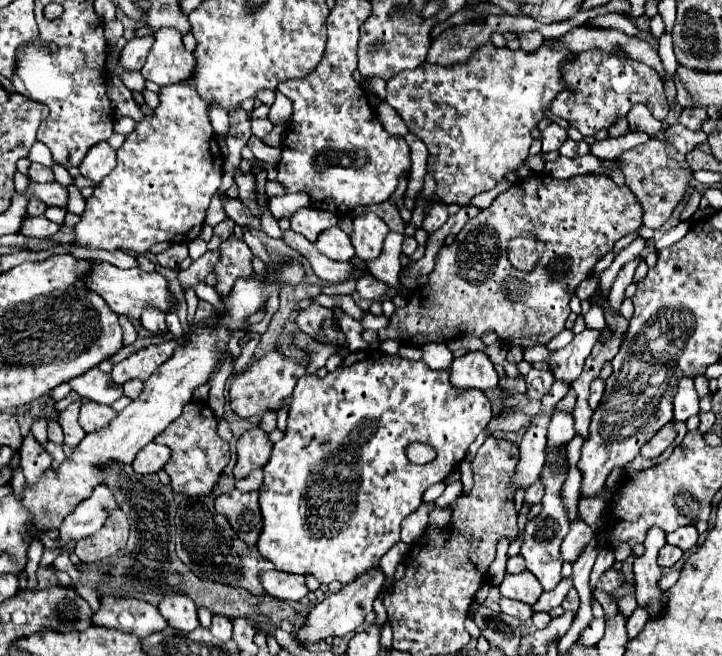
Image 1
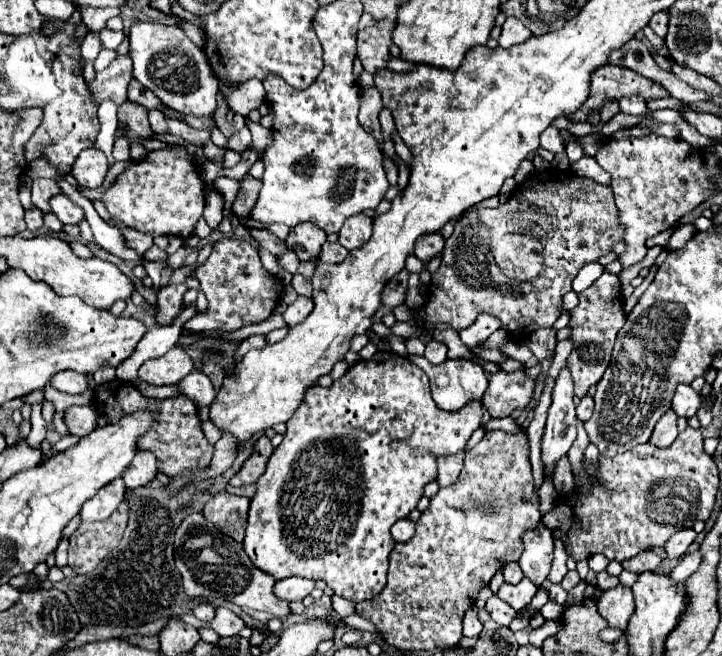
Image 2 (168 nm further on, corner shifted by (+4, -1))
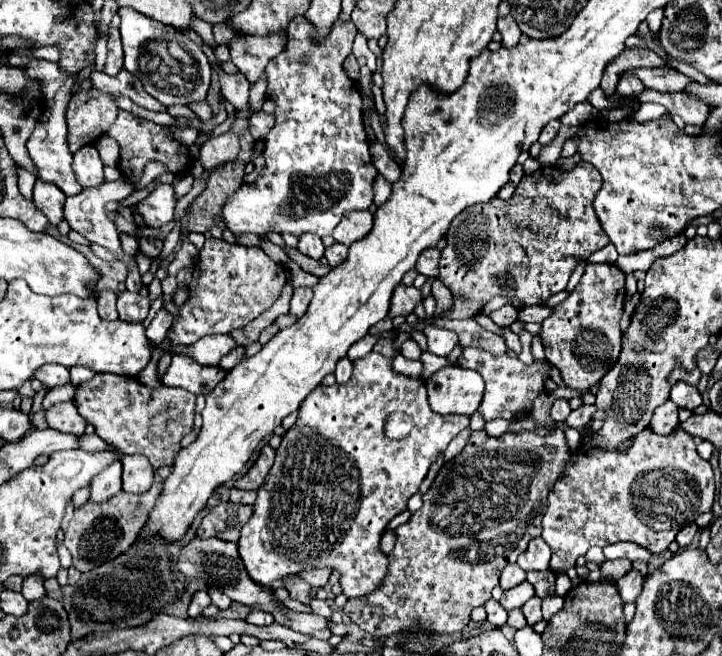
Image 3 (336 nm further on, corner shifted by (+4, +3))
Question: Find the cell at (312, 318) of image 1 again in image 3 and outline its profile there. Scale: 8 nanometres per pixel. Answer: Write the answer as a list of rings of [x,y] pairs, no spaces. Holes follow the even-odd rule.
[[[297,288],[295,294],[293,294],[293,298],[291,298],[291,310],[289,310],[289,314],[295,316],[295,318],[303,316],[311,298],[313,298],[313,290],[311,288]]]

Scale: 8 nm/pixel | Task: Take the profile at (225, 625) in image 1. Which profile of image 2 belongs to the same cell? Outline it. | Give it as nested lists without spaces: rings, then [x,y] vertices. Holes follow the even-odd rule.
[[[201,602],[199,606],[195,606],[193,614],[195,614],[199,620],[203,620],[203,622],[211,622],[213,616],[215,616],[215,608],[213,608],[211,604],[207,604],[207,602]]]

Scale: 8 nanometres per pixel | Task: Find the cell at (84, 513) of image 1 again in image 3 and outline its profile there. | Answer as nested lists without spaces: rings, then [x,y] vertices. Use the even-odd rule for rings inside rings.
[[[115,460],[113,466],[109,466],[101,476],[91,480],[91,498],[93,502],[105,502],[111,496],[115,496],[121,490],[121,462]]]

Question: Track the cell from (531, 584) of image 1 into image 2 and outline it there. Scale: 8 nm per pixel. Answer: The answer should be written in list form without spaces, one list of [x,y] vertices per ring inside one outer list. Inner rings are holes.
[[[523,578],[519,584],[503,584],[499,590],[499,598],[515,610],[527,606],[535,594],[537,594],[537,586],[527,578]]]

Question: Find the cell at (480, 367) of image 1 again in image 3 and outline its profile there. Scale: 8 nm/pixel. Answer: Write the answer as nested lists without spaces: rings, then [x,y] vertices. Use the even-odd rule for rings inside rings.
[[[443,366],[427,382],[429,404],[437,414],[473,414],[485,392],[479,372],[463,366]]]

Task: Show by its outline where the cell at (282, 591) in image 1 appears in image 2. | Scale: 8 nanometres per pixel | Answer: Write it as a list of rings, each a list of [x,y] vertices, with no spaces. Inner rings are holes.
[[[285,578],[285,580],[277,580],[275,584],[275,594],[279,598],[285,600],[303,600],[305,596],[311,594],[311,590],[315,588],[315,580],[307,580],[307,578]]]

